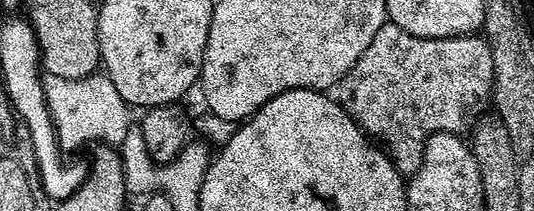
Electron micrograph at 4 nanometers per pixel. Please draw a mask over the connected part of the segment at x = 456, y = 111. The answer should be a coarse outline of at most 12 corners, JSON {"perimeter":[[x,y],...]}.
{"perimeter":[[385,23],[337,100],[410,179],[495,87],[483,35]]}

